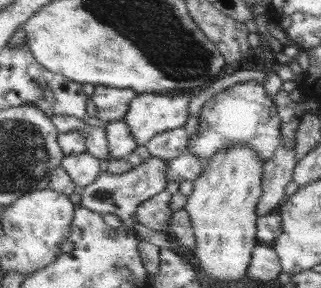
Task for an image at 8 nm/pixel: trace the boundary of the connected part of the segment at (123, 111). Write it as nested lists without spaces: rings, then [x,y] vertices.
[[[96,85],[90,99],[96,105],[96,117],[109,124],[126,118],[131,101],[138,96],[138,93],[128,88]]]

